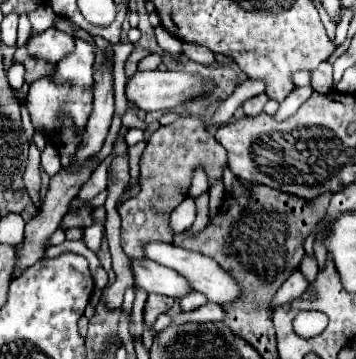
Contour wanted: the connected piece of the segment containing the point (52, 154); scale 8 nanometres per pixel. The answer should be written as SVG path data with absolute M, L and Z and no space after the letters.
M50 142L46 144L44 152L42 152L42 170L48 174L48 176L54 176L58 170L60 170L60 158L58 158L58 150L56 146L52 146Z

